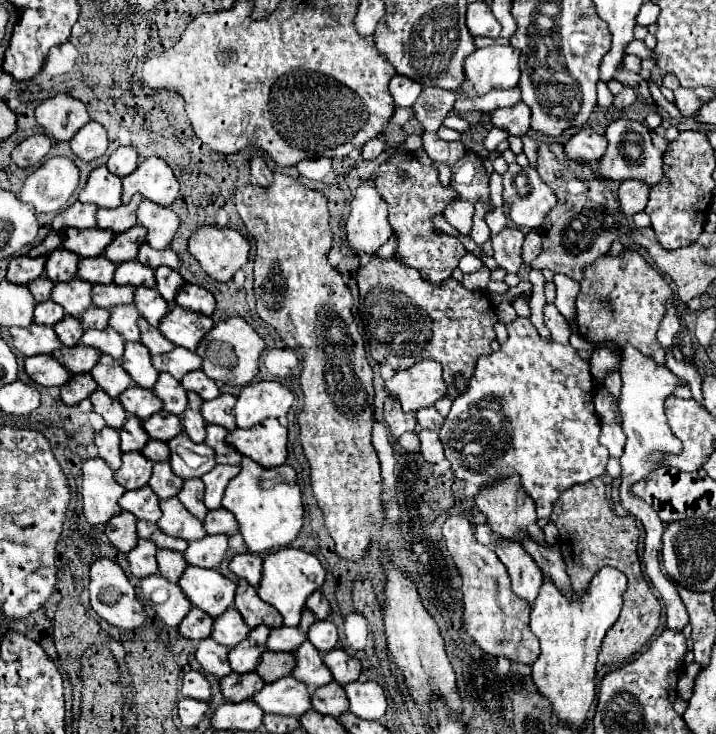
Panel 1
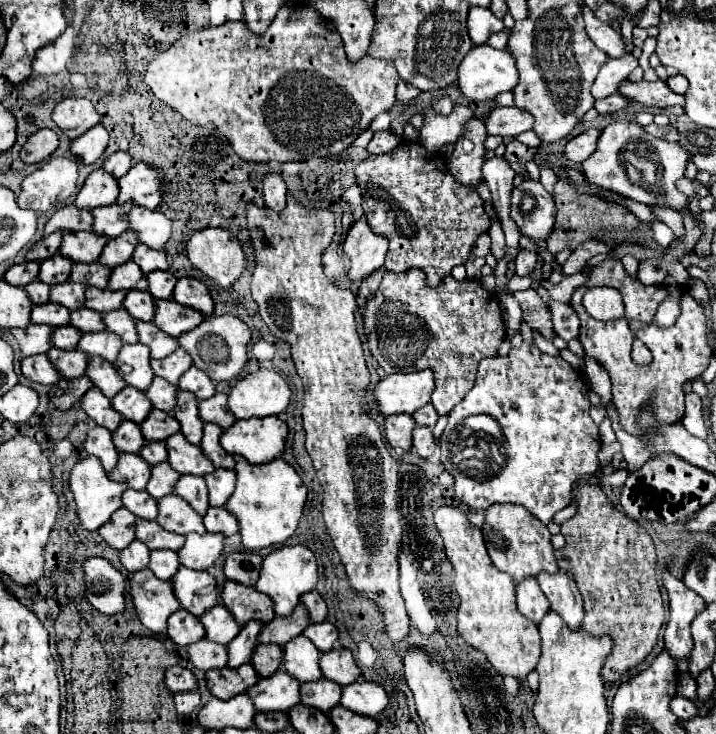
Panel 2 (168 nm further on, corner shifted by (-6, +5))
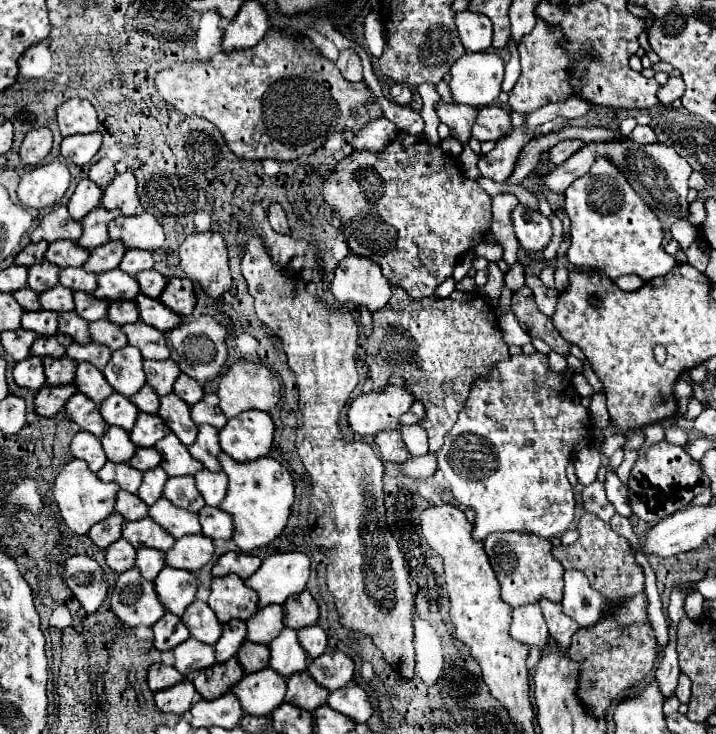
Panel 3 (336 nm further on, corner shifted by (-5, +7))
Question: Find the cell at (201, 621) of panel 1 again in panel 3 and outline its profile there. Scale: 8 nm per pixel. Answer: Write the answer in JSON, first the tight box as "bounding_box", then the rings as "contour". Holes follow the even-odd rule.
{"bounding_box":[153,612,189,650],"contour":[[[167,612],[157,624],[153,624],[153,646],[157,650],[173,650],[177,644],[189,638],[189,630],[181,624],[179,616]]]}

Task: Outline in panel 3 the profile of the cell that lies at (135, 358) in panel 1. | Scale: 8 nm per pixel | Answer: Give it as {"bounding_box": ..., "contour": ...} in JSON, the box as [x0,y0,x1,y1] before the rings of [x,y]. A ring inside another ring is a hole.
{"bounding_box":[103,346,145,398],"contour":[[[125,346],[113,352],[109,364],[103,370],[103,376],[115,392],[129,398],[145,384],[145,372],[141,364],[143,364],[141,352],[133,346]],[[115,366],[119,368],[117,372],[115,372]]]}

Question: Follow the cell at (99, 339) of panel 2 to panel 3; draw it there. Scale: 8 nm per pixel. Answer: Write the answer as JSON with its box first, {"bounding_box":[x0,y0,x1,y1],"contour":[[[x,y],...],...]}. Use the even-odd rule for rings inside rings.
{"bounding_box":[65,344,111,370],"contour":[[[71,344],[65,352],[69,358],[73,358],[75,362],[91,362],[95,368],[103,370],[105,364],[109,362],[111,358],[111,350],[105,348],[105,346],[97,346],[97,344],[87,344],[87,346],[81,346],[81,344]]]}

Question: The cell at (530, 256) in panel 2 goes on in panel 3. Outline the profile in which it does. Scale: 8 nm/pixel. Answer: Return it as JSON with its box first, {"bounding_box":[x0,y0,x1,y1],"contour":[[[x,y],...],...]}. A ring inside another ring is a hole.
{"bounding_box":[503,264,525,292],"contour":[[[515,264],[507,274],[505,274],[505,280],[503,284],[511,290],[511,292],[517,292],[525,286],[525,272],[523,272],[523,266],[521,264]]]}

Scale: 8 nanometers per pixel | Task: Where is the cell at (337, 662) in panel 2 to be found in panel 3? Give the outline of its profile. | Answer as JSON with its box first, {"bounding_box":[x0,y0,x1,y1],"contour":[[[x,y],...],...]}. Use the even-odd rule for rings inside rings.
{"bounding_box":[307,652,353,692],"contour":[[[325,652],[311,660],[307,672],[329,692],[347,686],[353,680],[353,660],[343,652]]]}

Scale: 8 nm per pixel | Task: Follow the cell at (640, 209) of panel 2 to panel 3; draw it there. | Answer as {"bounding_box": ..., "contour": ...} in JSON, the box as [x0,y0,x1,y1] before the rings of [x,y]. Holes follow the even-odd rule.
{"bounding_box":[671,219,698,252],"contour":[[[681,219],[671,226],[672,238],[679,242],[685,252],[698,236],[698,230],[688,220]]]}

